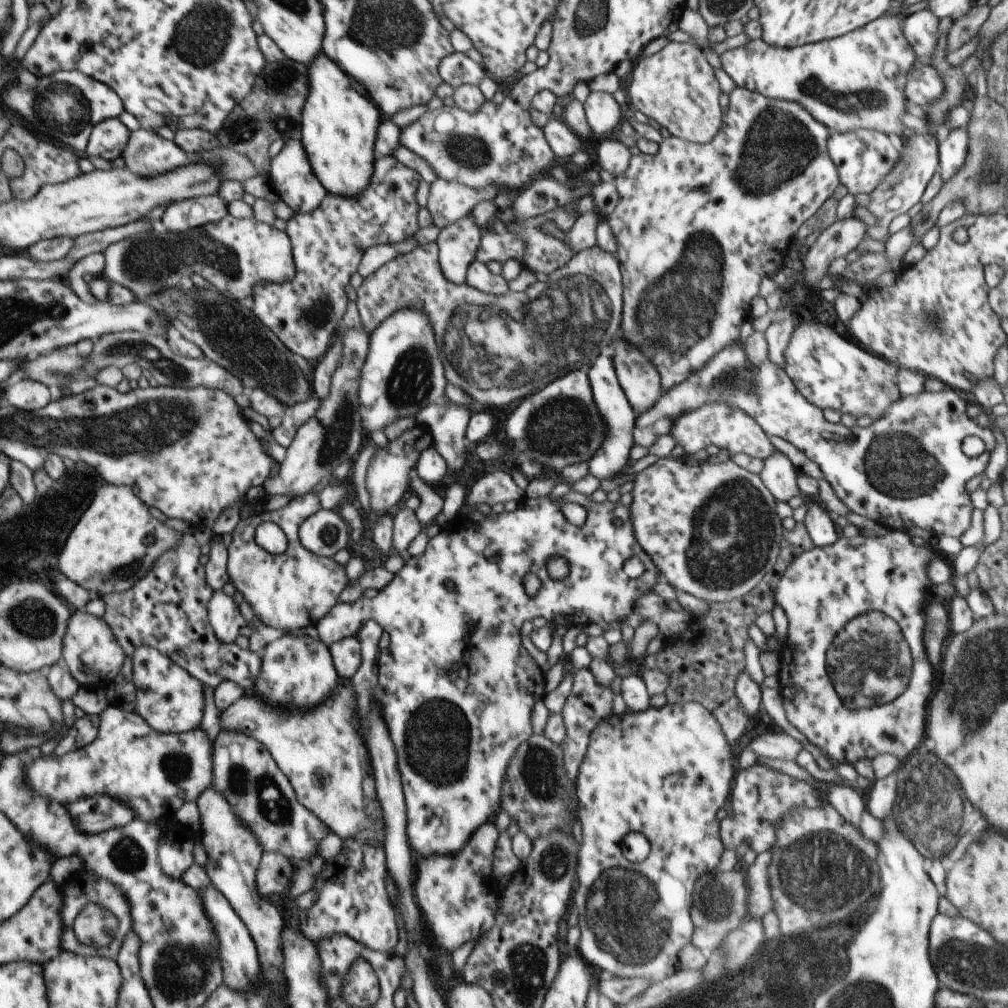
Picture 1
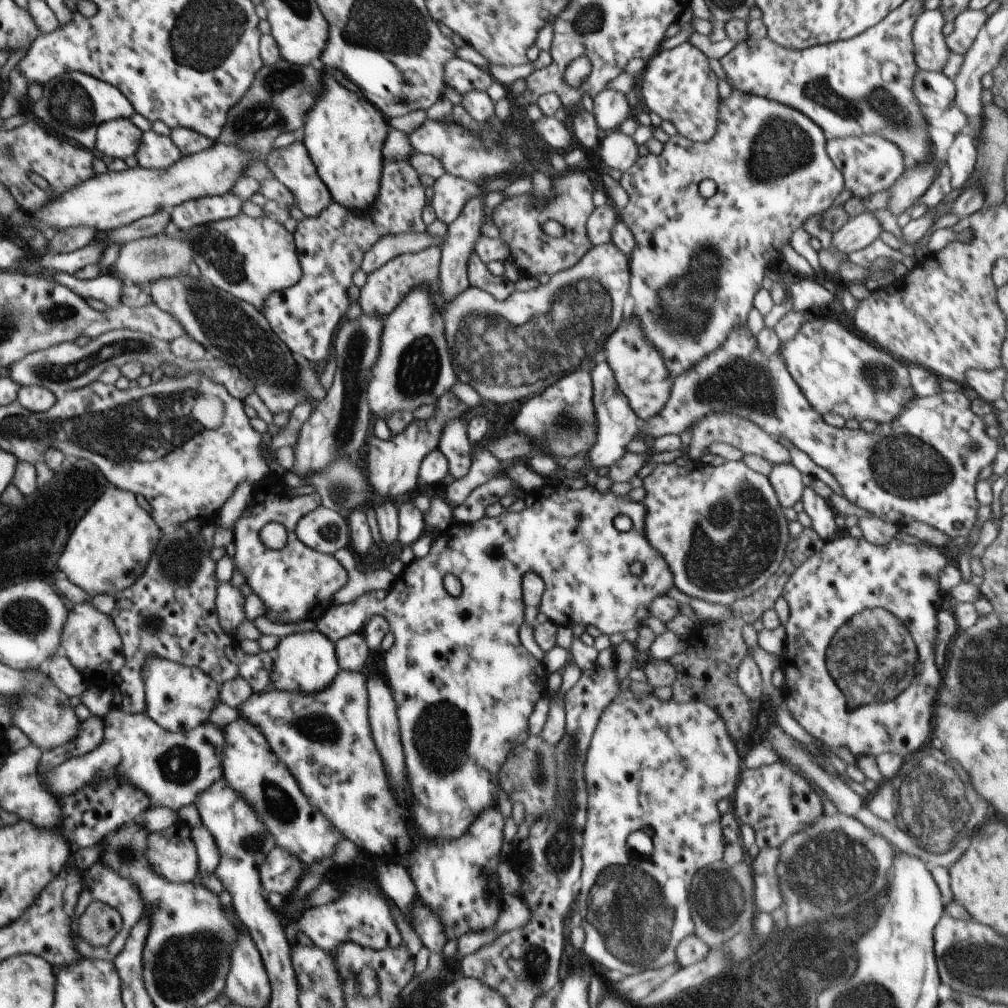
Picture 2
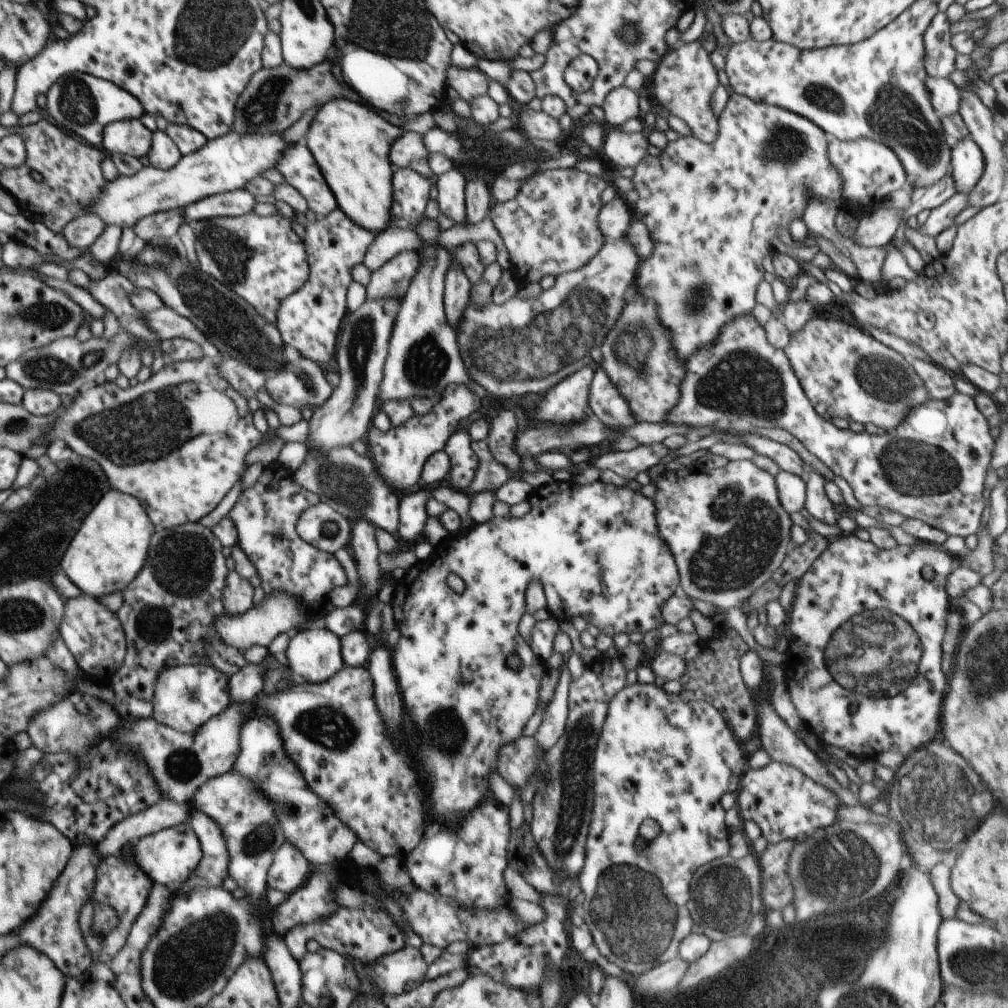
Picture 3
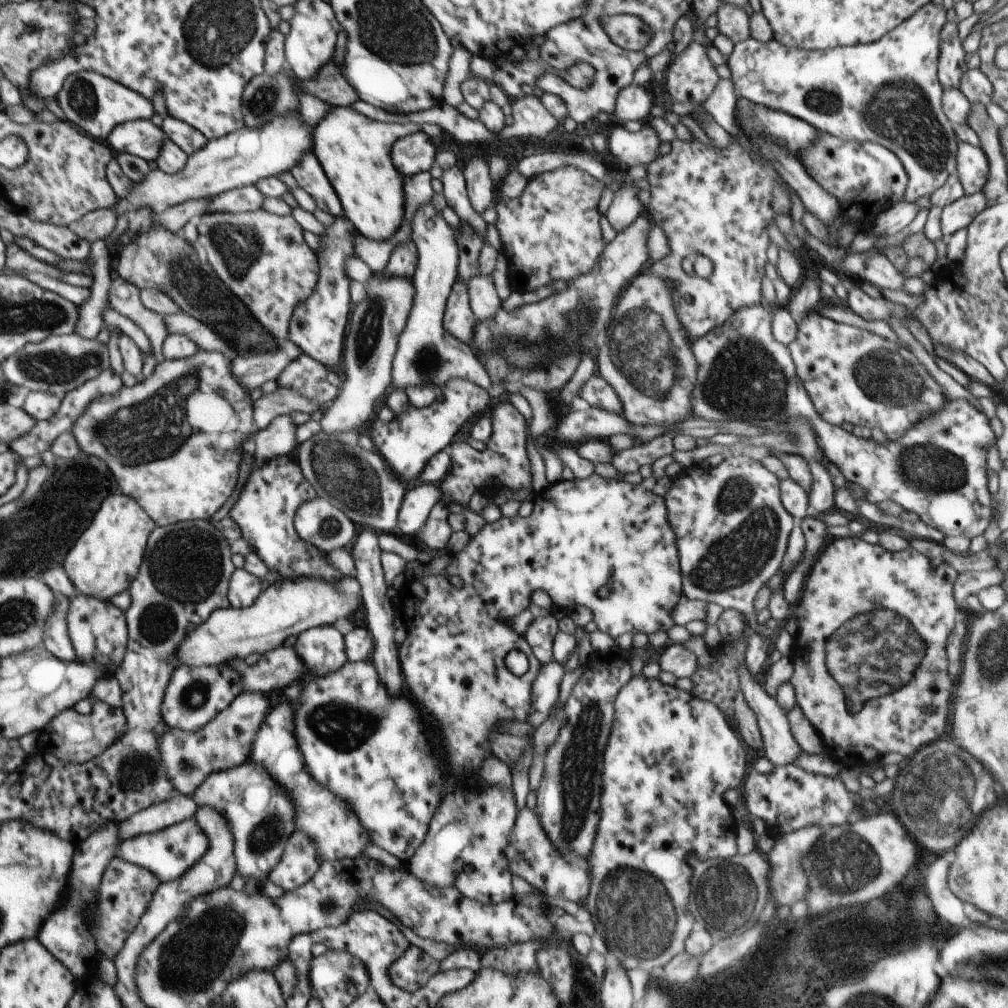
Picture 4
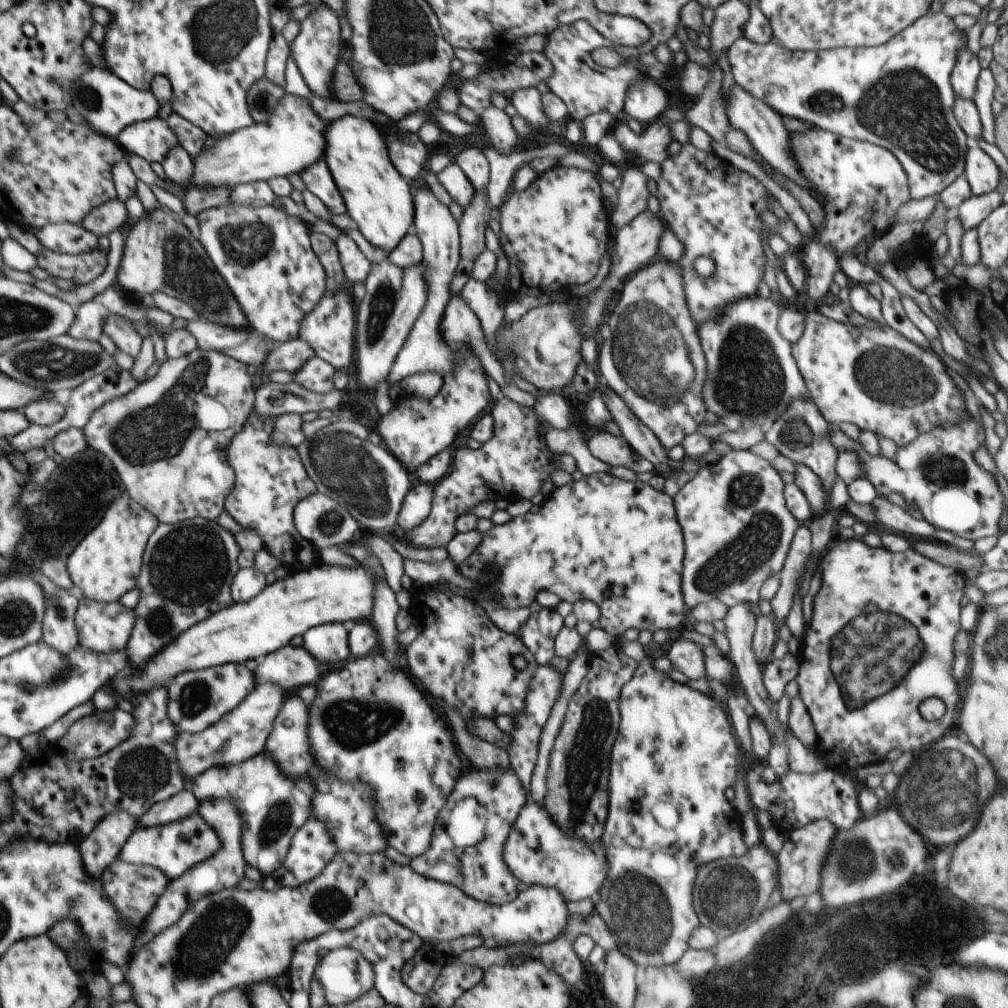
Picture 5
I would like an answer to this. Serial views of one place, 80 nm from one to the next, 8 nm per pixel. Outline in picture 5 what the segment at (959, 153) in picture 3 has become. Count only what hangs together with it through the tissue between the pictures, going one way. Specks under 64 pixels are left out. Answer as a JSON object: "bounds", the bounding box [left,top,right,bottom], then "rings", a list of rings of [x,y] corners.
{"bounds":[965,141,1001,195],"rings":[[[970,141],[965,158],[965,172],[972,195],[983,195],[999,188],[1001,170],[976,141]]]}

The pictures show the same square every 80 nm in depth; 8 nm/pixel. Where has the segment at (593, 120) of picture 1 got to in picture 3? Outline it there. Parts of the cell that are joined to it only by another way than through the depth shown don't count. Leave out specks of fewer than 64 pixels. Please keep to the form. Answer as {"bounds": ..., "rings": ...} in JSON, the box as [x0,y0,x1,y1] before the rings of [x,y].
{"bounds":[601,86,638,128],"rings":[[[622,86],[610,91],[601,106],[604,111],[604,123],[620,128],[627,120],[638,117],[638,99],[638,94],[630,87]]]}

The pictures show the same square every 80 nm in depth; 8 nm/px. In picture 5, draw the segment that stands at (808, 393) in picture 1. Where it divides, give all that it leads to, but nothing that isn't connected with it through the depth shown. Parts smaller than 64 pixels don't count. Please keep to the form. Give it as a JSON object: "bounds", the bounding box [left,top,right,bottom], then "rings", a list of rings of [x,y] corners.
{"bounds":[791,307,971,448],"rings":[[[813,307],[806,315],[802,336],[791,343],[791,352],[810,398],[818,405],[830,426],[853,422],[862,431],[871,430],[878,437],[890,438],[898,448],[902,448],[936,427],[955,427],[971,418],[962,392],[946,371],[942,358],[931,348],[926,350],[918,346],[884,323],[876,328],[850,323],[845,325],[822,315]]]}

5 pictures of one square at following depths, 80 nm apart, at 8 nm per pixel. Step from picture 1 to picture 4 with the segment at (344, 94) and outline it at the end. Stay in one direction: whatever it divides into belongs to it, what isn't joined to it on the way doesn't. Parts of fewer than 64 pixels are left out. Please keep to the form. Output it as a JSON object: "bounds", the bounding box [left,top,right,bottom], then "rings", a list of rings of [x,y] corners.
{"bounds":[313,106,420,240],"rings":[[[336,106],[313,128],[313,152],[337,192],[345,216],[370,240],[388,240],[404,225],[403,178],[393,165],[391,148],[397,138],[420,130],[415,122],[375,121],[350,107]]]}

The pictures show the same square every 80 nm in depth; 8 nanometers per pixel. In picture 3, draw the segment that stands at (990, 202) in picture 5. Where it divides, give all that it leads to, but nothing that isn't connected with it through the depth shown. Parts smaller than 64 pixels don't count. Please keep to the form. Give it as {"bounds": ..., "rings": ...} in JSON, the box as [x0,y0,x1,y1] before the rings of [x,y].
{"bounds":[914,193,969,236],"rings":[[[956,193],[943,205],[931,210],[931,214],[922,226],[914,226],[922,234],[938,236],[940,232],[953,225],[954,218],[969,206],[969,196],[966,193]]]}

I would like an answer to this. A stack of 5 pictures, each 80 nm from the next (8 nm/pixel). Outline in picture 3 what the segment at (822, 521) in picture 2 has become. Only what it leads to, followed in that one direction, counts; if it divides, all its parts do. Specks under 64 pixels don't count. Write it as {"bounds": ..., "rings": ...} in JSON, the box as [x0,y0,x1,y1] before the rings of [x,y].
{"bounds":[805,471,838,525],"rings":[[[810,471],[805,478],[806,498],[805,507],[811,516],[826,524],[836,525],[838,514],[834,511],[833,502],[827,495],[824,476],[818,471]]]}

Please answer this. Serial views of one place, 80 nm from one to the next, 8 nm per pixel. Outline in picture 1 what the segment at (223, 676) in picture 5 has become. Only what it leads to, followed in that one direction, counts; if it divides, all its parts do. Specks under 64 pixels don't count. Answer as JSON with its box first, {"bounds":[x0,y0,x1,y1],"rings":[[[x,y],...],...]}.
{"bounds":[133,645,204,734],"rings":[[[148,645],[133,652],[133,681],[137,688],[136,710],[154,730],[182,734],[200,726],[204,710],[204,686],[186,667]]]}

